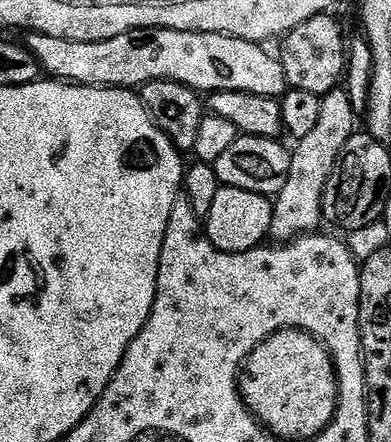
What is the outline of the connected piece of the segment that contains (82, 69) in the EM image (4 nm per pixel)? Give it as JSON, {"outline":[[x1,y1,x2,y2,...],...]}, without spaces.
{"outline":[[147,28,111,36,111,40,83,42,59,40,59,36,26,33,23,44,35,56,38,67,50,79,74,86,103,86,131,90,155,80,171,80,208,96,219,92,251,92,280,99,290,89,280,57,265,51,259,42,248,42,215,32,191,32,175,28]]}

